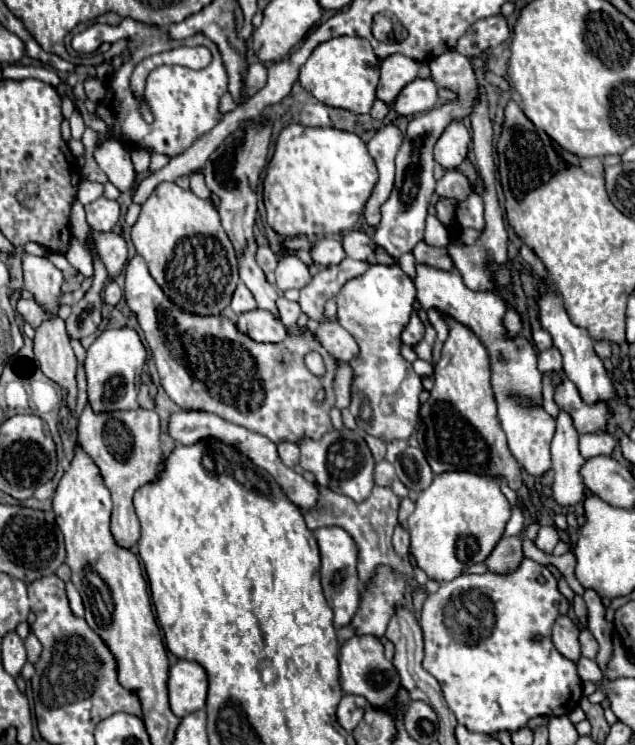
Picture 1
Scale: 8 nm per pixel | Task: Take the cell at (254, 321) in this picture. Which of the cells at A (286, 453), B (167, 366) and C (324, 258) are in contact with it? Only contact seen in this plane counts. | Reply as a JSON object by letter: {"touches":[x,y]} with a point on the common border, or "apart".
{"A":"apart","B":{"touches":[258,340]},"C":"apart"}

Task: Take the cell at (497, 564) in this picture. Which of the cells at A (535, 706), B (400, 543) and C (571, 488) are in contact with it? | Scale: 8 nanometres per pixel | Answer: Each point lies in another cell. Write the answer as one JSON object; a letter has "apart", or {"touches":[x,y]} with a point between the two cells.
{"A":{"touches":[509,573]},"B":"apart","C":"apart"}

